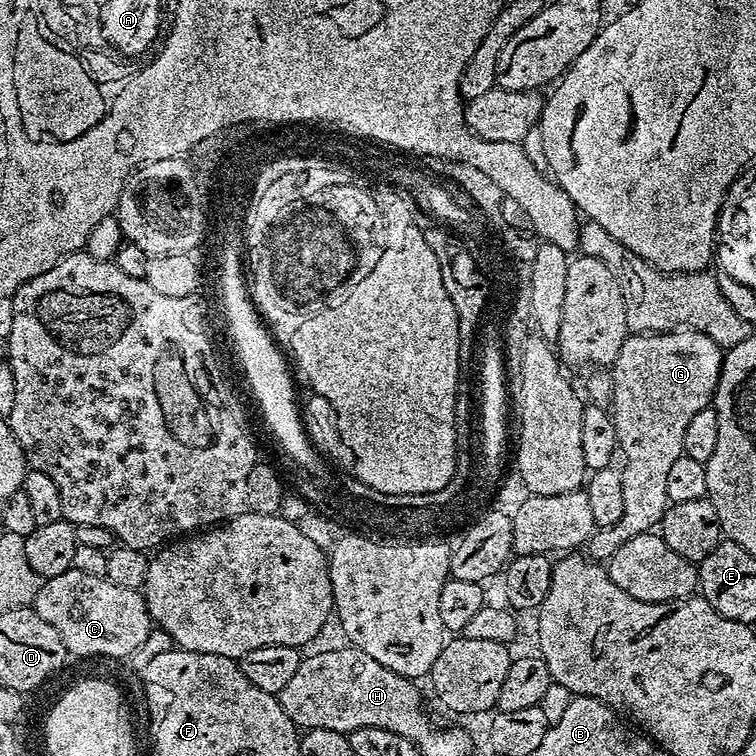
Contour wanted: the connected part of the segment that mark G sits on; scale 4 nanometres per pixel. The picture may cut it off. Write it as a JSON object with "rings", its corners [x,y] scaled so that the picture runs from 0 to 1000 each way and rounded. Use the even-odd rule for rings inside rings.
{"rings":[[[917,434],[843,439],[827,446],[807,483],[807,544],[821,608],[817,623],[823,632],[823,685],[810,698],[783,705],[775,730],[784,742],[808,741],[820,720],[872,694],[885,669],[881,626],[892,606],[905,602],[902,579],[913,553],[943,533],[956,478],[952,456]]]}

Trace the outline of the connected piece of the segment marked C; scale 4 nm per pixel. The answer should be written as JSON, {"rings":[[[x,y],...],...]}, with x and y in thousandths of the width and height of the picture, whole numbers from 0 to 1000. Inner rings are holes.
{"rings":[[[98,750],[87,759],[77,759],[71,765],[58,767],[48,787],[45,803],[52,815],[61,817],[61,823],[66,823],[66,828],[77,833],[86,858],[101,868],[173,869],[175,862],[183,860],[188,849],[193,849],[204,829],[189,782],[156,775],[146,770],[142,762],[124,765],[119,759],[108,759]]]}

